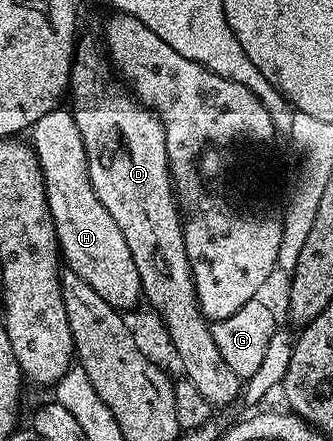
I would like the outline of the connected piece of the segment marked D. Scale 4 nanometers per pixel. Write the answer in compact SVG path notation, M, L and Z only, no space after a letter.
M90 38L83 42L81 39L70 66L68 90L72 98L74 94L74 102L78 105L73 115L84 140L92 188L96 196L100 196L100 204L108 208L112 220L116 220L120 232L124 232L124 240L128 240L128 252L132 252L136 272L140 272L142 298L151 302L152 310L166 325L177 361L182 361L181 373L200 388L211 408L237 403L244 389L244 379L236 376L224 356L220 356L220 348L216 348L216 340L210 331L211 323L198 307L194 277L184 244L184 218L170 177L162 121L129 89L106 82L106 70L108 66L99 43L97 46Z

